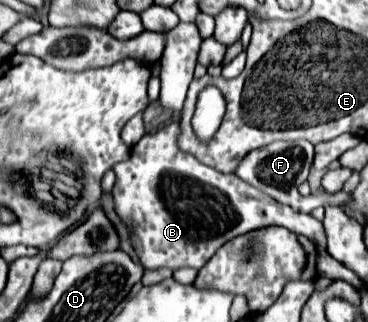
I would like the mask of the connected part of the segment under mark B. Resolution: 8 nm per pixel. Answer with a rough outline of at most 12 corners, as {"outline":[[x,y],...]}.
{"outline":[[145,134],[113,166],[147,270],[199,270],[227,240],[319,220]]}

